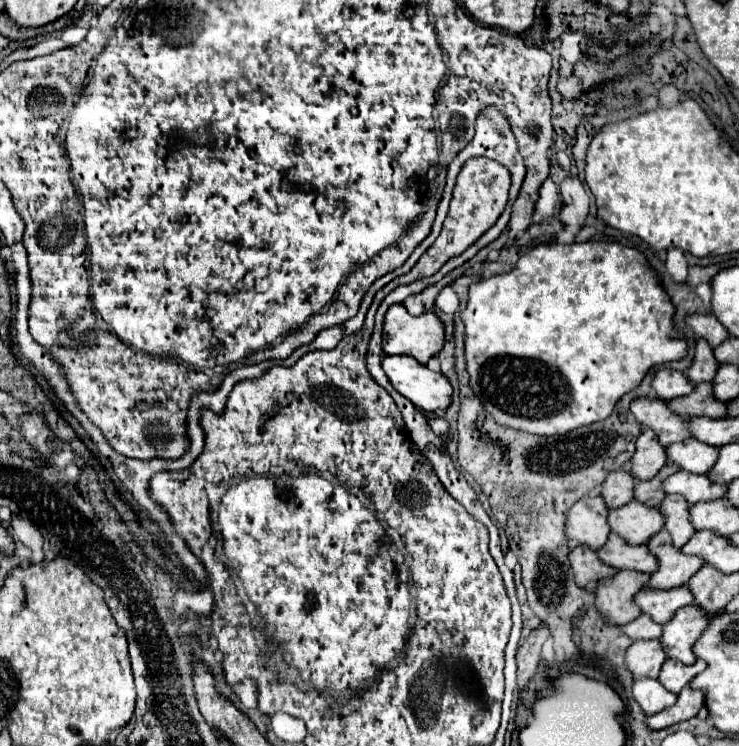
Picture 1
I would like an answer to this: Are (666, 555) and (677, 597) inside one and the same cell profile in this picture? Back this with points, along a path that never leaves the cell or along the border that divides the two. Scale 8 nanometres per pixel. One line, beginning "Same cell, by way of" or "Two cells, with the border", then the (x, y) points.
Two cells, with the border (646, 587), (651, 588), (652, 590), (671, 590), (672, 588), (679, 588), (686, 585)

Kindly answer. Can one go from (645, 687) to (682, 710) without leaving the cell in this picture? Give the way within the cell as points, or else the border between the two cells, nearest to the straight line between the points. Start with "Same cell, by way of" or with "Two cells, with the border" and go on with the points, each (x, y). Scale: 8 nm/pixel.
Two cells, with the border (645, 717), (658, 714), (658, 712), (674, 706), (677, 702), (677, 695)

